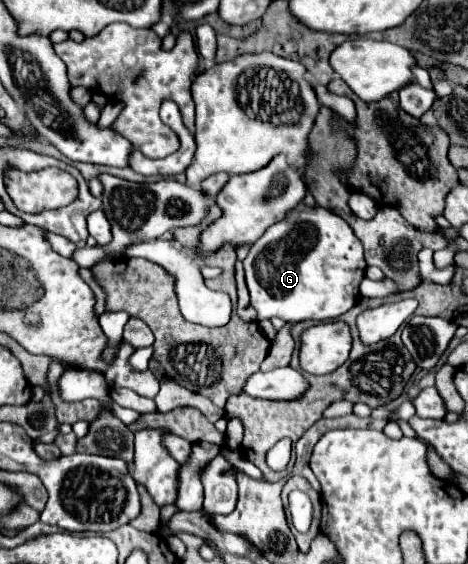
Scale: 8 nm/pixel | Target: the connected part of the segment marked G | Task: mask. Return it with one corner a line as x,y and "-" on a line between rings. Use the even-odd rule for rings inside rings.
297,205
287,217
287,221
279,221
271,225
263,237
259,237
249,249
245,265
245,279
251,293
251,305
257,311
257,319
273,319
279,317
283,321
329,321
337,319
337,315
347,313
359,301
359,285
365,277
365,259
363,245
355,237
353,229
339,215
325,211
323,207
305,207

